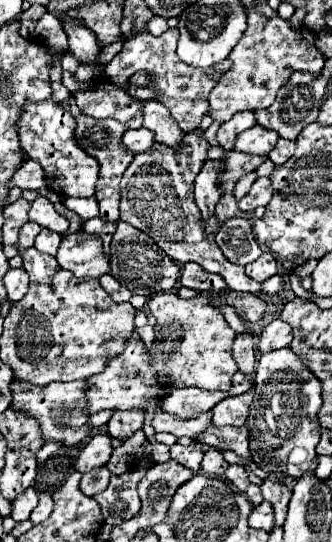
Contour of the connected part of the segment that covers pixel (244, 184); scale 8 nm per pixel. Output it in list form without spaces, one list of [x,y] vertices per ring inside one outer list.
[[[248,173],[248,175],[244,175],[238,183],[236,183],[236,187],[234,187],[234,193],[236,193],[236,199],[242,199],[248,191],[250,191],[250,187],[252,187],[252,183],[256,181],[256,177],[258,175],[256,173]]]

